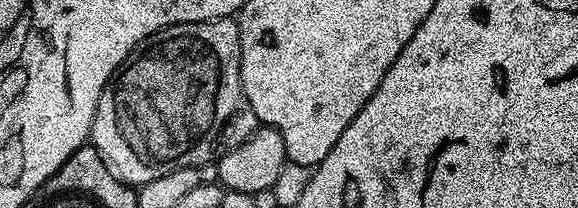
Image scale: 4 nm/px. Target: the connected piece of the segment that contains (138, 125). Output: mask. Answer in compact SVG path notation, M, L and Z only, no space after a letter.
M234 18L211 19L207 23L175 23L172 27L164 27L156 31L125 57L122 65L115 70L106 89L101 93L99 104L95 110L95 120L91 126L90 142L101 153L109 173L128 185L142 185L169 173L178 167L206 168L206 163L214 164L222 155L237 149L260 126L258 117L253 113L249 101L243 96L243 86L239 76L239 25Z

